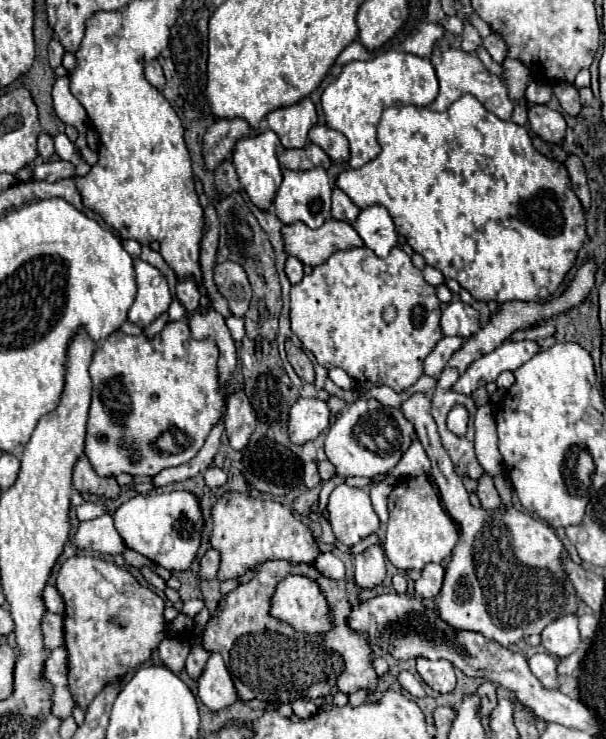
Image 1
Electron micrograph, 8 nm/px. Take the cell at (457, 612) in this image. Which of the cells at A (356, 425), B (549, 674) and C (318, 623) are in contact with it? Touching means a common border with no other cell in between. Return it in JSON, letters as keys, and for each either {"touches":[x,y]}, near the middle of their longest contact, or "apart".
{"A":{"touches":[408,421]},"B":"apart","C":"apart"}

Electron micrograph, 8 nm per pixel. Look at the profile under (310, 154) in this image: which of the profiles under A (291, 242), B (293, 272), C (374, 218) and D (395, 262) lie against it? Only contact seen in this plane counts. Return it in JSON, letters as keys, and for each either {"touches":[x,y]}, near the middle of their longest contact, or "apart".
{"A":"apart","B":"apart","C":"apart","D":"apart"}

